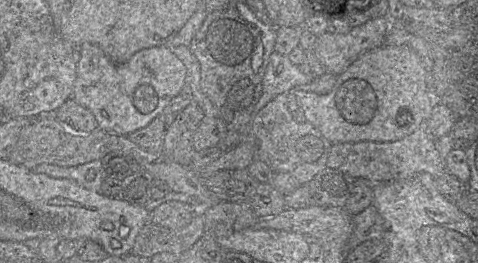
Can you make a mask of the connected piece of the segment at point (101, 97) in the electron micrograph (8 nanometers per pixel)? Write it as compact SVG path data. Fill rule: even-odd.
M86 42L78 48L79 60L76 67L77 75L72 98L79 105L89 109L95 116L98 127L106 132L129 136L135 131L147 127L163 113L169 102L180 94L186 84L186 66L173 53L171 46L142 49L123 64L112 62L97 45Z

